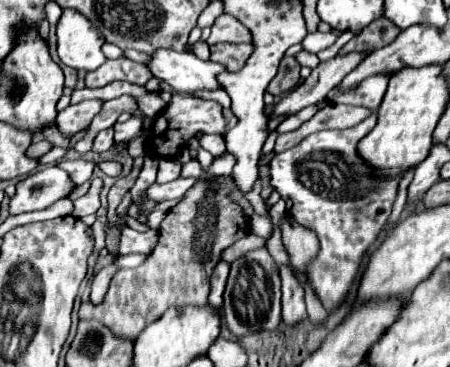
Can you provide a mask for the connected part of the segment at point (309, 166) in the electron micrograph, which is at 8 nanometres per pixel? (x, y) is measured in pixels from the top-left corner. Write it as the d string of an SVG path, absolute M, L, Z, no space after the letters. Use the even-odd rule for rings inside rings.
M365 119L349 129L317 131L271 161L271 185L287 203L287 215L319 237L319 251L305 273L327 313L347 299L361 261L385 227L397 197L401 177L375 175L373 167L357 153L357 143L373 127L375 119Z

